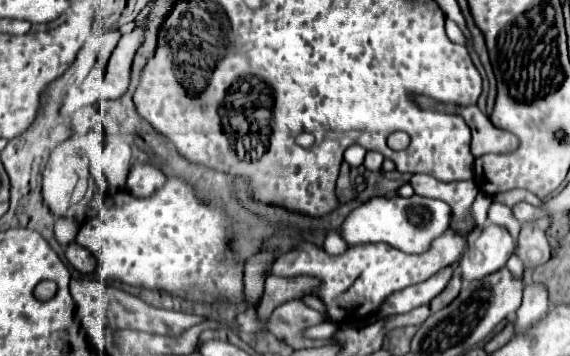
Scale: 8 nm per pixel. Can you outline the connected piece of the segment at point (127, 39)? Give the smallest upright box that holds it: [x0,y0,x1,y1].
[106,30,142,98]

